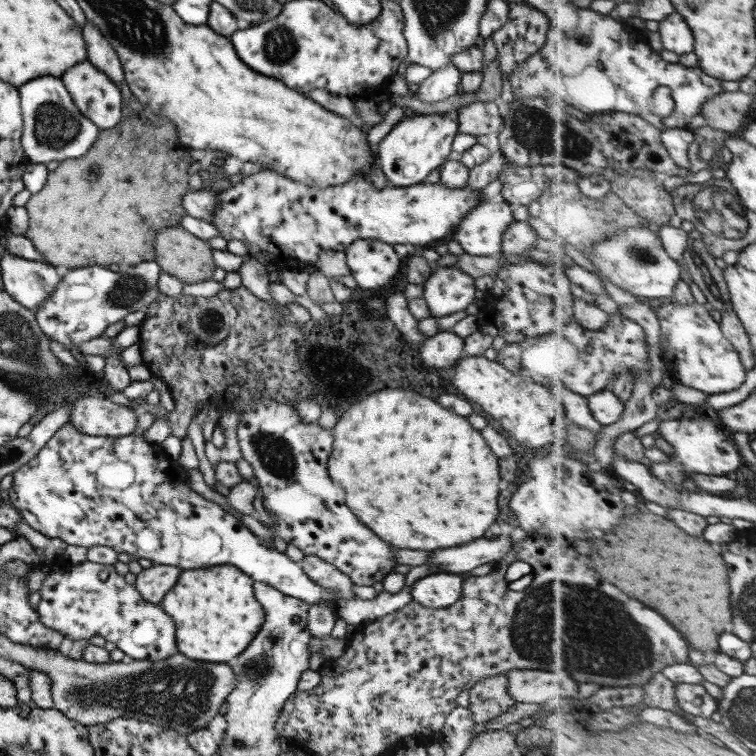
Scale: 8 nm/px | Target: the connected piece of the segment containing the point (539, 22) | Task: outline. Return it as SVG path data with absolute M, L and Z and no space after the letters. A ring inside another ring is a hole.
M508 3L506 22L490 38L497 49L497 59L501 74L509 74L515 71L525 58L538 52L546 42L546 31L548 30L548 19L537 9L519 3Z

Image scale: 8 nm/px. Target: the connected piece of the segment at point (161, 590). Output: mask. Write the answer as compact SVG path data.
M152 565L135 576L133 586L143 600L159 605L162 596L175 584L179 570L168 565Z

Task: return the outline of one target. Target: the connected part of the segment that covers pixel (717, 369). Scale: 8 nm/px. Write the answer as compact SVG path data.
M697 302L667 303L658 309L656 315L660 334L667 340L663 358L666 367L677 376L679 383L708 394L731 392L743 386L749 370L745 368L733 343L723 336L719 322L709 311L709 306Z

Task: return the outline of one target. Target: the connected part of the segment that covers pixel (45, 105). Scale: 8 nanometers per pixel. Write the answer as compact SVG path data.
M43 76L23 84L17 90L22 116L20 146L28 162L45 165L51 161L77 159L84 156L97 140L100 129L77 110L59 78Z

